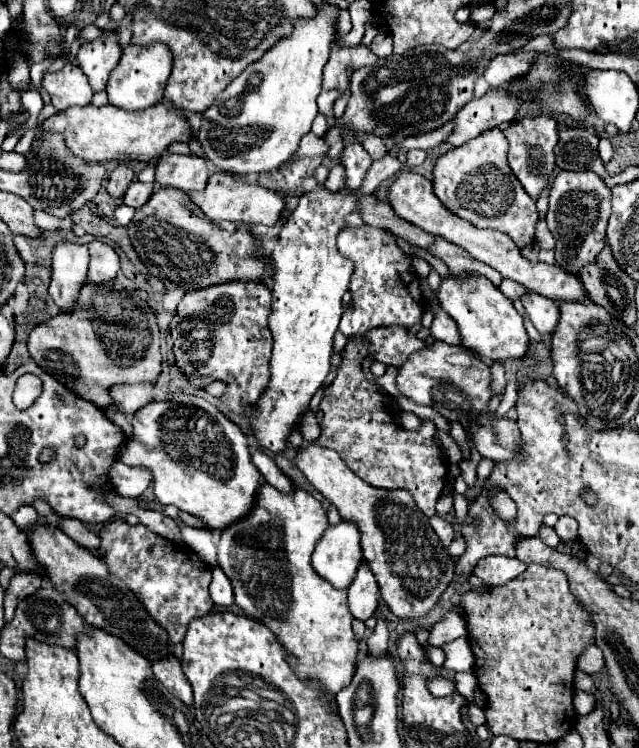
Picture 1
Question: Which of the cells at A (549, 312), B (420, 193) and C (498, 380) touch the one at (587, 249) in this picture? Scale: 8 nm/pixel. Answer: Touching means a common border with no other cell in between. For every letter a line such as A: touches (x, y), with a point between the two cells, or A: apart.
A: apart
B: touches (566, 272)
C: apart

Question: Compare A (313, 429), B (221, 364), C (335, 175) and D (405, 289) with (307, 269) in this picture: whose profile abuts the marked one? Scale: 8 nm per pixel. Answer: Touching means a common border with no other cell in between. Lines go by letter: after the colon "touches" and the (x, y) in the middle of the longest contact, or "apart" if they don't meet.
A: touches (301, 419)
B: touches (271, 346)
C: touches (331, 190)
D: touches (344, 256)

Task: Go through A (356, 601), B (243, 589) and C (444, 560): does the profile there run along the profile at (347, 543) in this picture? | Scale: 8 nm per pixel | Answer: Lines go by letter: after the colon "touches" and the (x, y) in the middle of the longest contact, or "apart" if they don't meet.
A: touches (354, 577)
B: touches (316, 570)
C: touches (359, 533)

